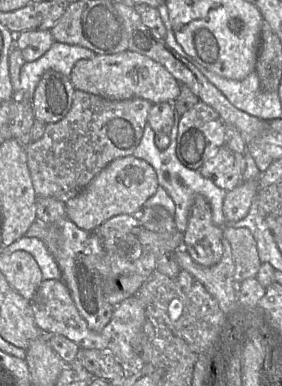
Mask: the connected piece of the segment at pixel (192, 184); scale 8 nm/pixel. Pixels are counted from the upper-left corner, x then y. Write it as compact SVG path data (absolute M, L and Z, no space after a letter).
M147 123L145 125L141 141L134 151L133 155L139 159L146 161L154 168L158 177L159 186L163 187L166 190L168 195L175 203L176 212L173 218L176 229L178 231L182 233L185 232L193 199L198 194L204 196L210 204L213 223L218 227L225 226L226 221L223 212L223 202L227 191L216 186L211 180L205 178L198 170L189 169L180 162L176 155L177 134L177 124L174 123L171 132L168 134L168 136L170 137L170 145L166 149L160 150L155 145L155 132Z

